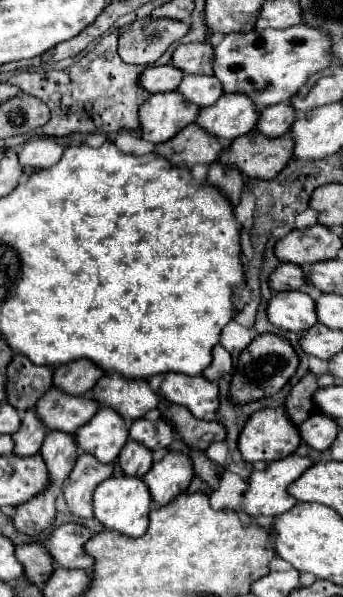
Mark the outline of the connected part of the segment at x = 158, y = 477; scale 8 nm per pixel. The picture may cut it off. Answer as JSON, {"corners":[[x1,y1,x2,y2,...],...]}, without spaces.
{"corners":[[168,451,166,457,152,465,144,475,144,481,152,493,156,505,166,505,180,493,184,493,194,477,194,467,188,455,178,451]]}

